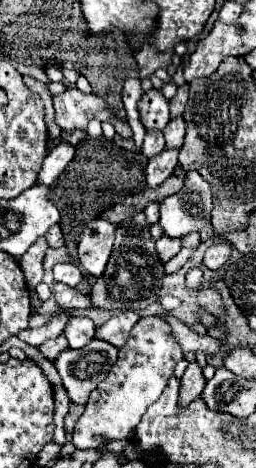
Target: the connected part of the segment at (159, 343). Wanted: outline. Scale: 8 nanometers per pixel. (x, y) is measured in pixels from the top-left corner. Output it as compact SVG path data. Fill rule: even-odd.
M143 316L131 330L125 346L119 350L119 358L107 378L89 396L83 416L77 420L73 430L75 448L97 448L101 442L131 440L137 422L149 404L153 404L167 380L173 374L175 364L183 358L181 346L171 338L169 324L159 316Z

